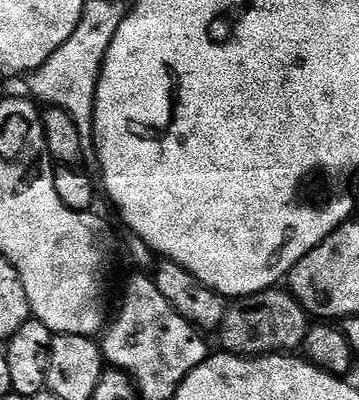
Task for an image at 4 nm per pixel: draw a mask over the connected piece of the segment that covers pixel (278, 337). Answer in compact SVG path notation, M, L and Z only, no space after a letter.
M284 288L233 299L225 310L218 329L219 346L225 353L242 357L265 357L268 354L291 353L301 349L310 327L310 318L293 294Z

